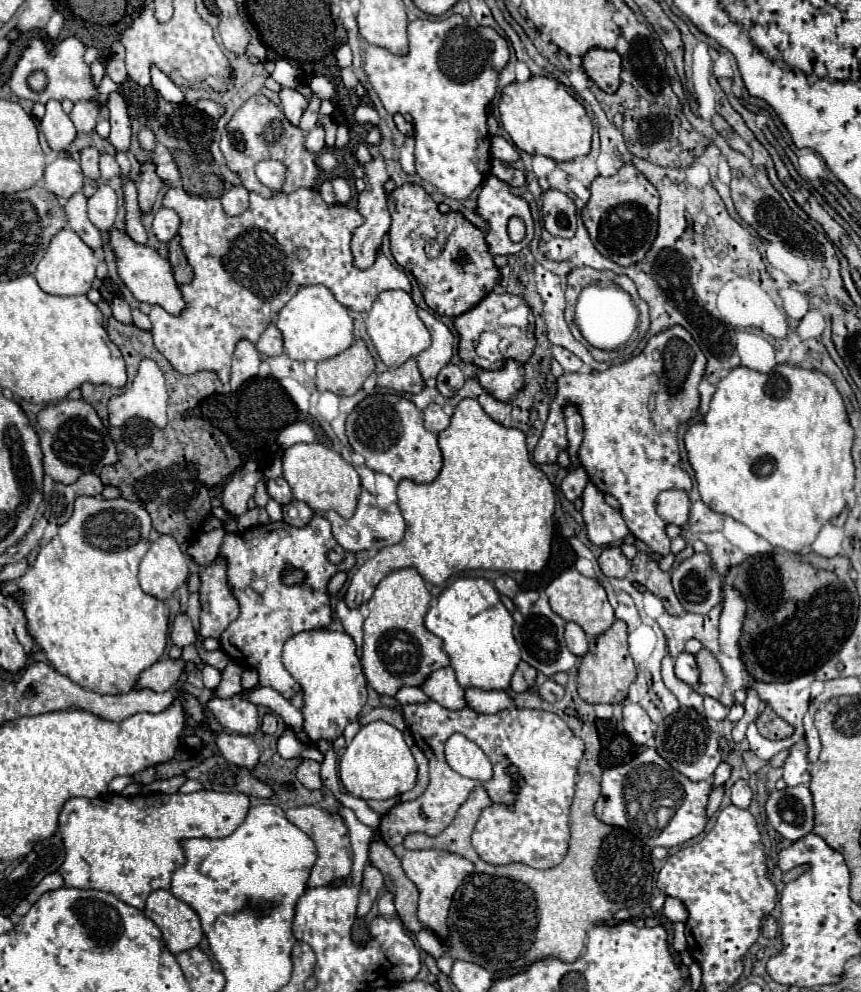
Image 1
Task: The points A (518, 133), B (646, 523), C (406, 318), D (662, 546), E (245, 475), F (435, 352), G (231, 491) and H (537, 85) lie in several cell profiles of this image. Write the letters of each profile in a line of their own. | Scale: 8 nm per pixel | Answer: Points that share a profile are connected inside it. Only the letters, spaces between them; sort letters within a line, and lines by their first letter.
A H
B D
C
E G
F

